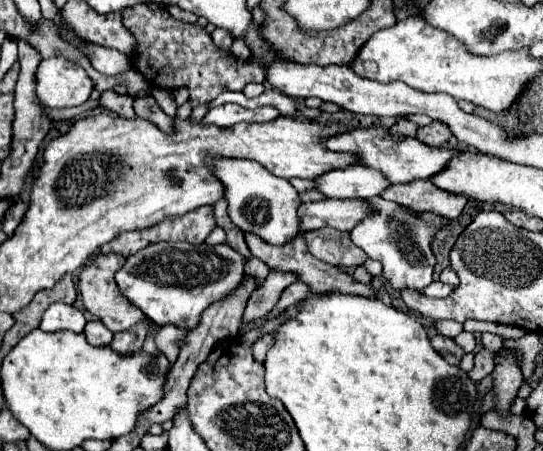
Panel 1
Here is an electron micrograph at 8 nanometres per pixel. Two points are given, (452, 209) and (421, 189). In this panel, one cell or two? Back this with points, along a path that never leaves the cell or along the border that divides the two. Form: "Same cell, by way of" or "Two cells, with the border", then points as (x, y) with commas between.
Same cell, by way of (421, 198)

